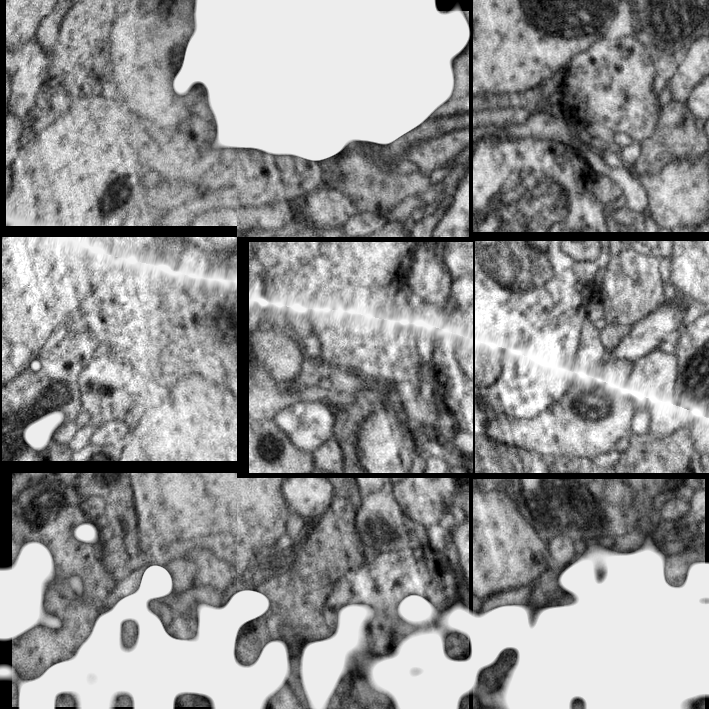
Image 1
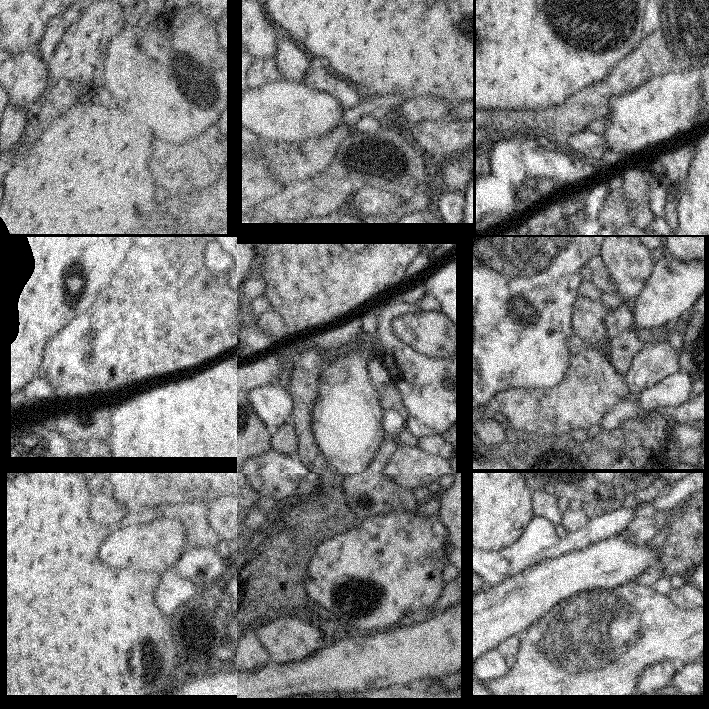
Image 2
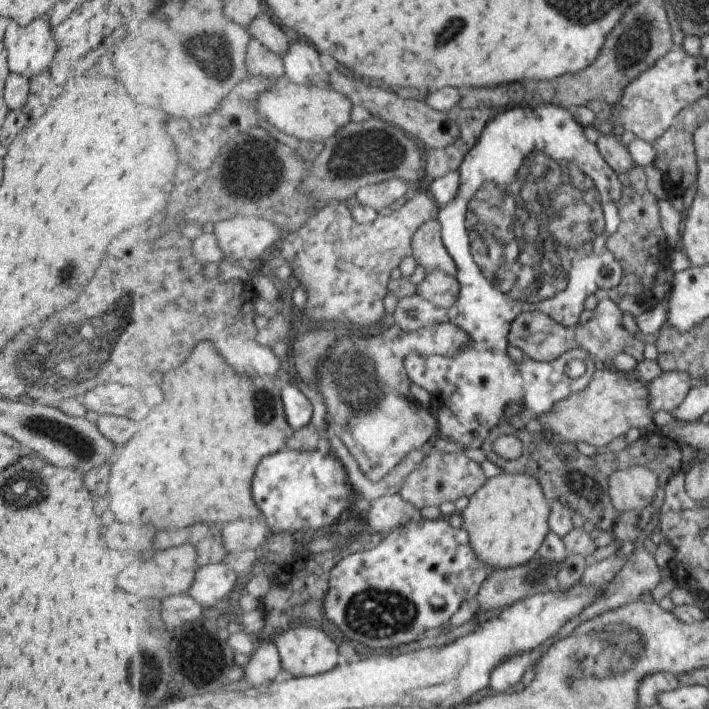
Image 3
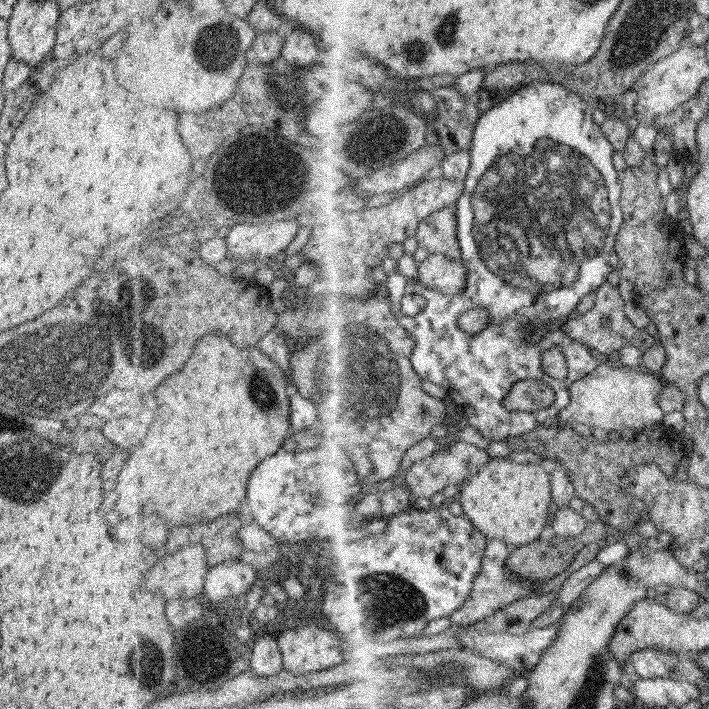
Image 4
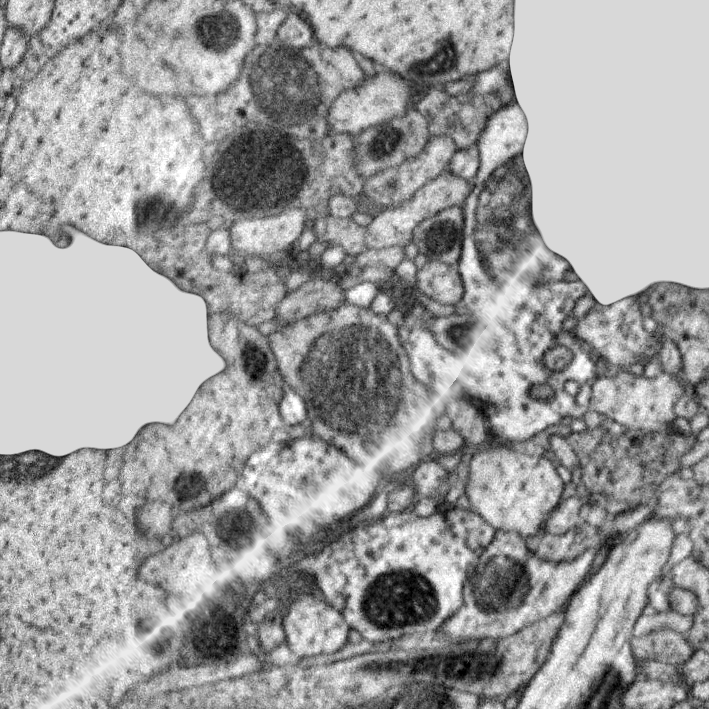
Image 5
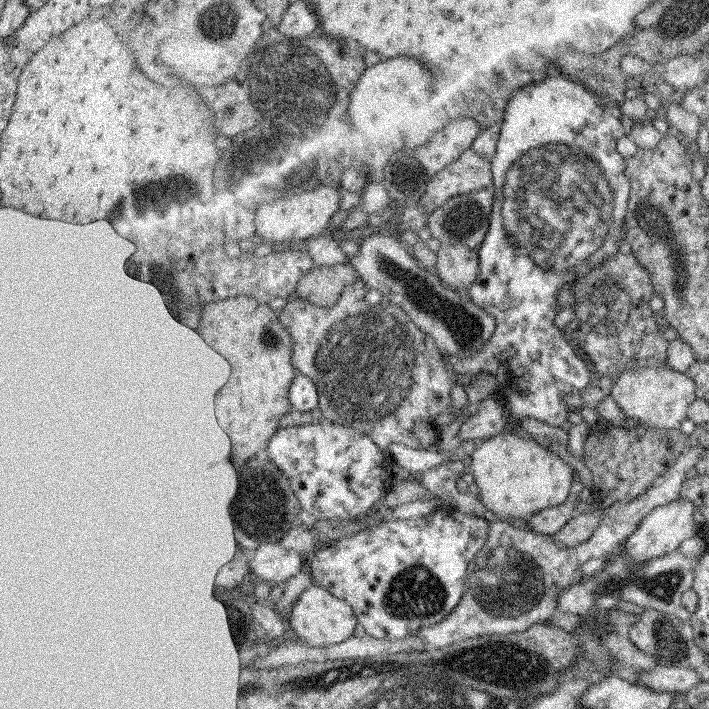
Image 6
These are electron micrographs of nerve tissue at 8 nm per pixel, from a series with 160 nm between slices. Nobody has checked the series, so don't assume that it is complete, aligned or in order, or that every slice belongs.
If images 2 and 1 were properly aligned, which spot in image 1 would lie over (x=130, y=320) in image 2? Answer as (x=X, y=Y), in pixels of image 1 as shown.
(x=124, y=311)

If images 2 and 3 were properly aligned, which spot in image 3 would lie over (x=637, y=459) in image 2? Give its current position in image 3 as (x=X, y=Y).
(x=648, y=475)

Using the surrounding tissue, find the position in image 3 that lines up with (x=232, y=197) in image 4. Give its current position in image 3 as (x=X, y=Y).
(x=232, y=189)

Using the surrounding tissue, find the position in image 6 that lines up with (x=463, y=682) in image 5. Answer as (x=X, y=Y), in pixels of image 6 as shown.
(x=466, y=683)

